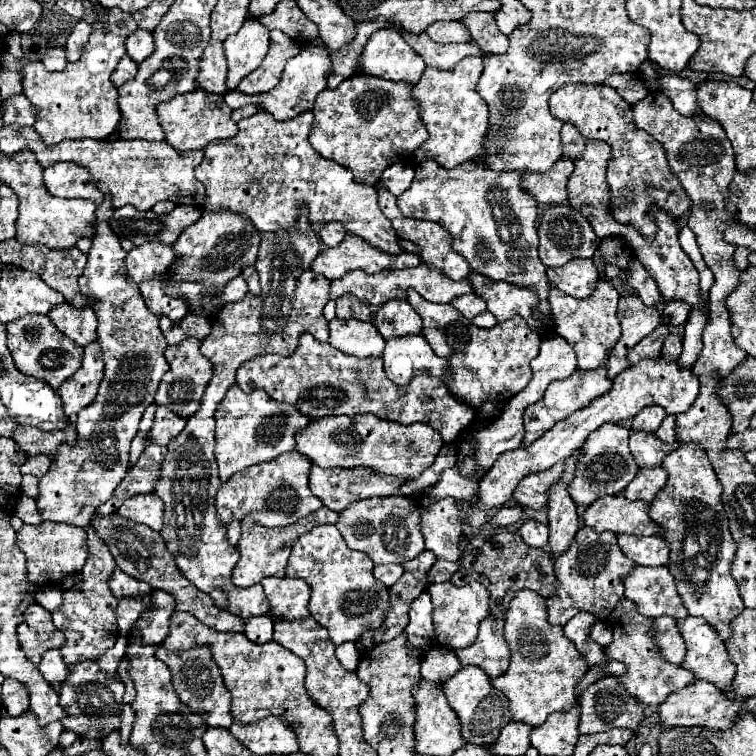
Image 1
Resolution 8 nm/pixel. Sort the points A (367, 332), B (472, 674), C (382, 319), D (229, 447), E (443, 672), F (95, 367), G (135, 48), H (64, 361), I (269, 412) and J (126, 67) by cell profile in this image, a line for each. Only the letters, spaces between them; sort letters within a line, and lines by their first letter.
A
B
C
D I
E
F
G
H
J

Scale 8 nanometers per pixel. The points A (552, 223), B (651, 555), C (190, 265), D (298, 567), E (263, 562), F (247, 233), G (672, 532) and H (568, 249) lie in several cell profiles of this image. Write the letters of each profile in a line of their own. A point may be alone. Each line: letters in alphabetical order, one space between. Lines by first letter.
A H
B
C F
D
E
G

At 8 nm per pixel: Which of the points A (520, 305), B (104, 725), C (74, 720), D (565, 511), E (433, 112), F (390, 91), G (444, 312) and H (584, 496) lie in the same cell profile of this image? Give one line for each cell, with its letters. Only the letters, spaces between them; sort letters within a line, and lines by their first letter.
A
B C
D
E
F
G
H

